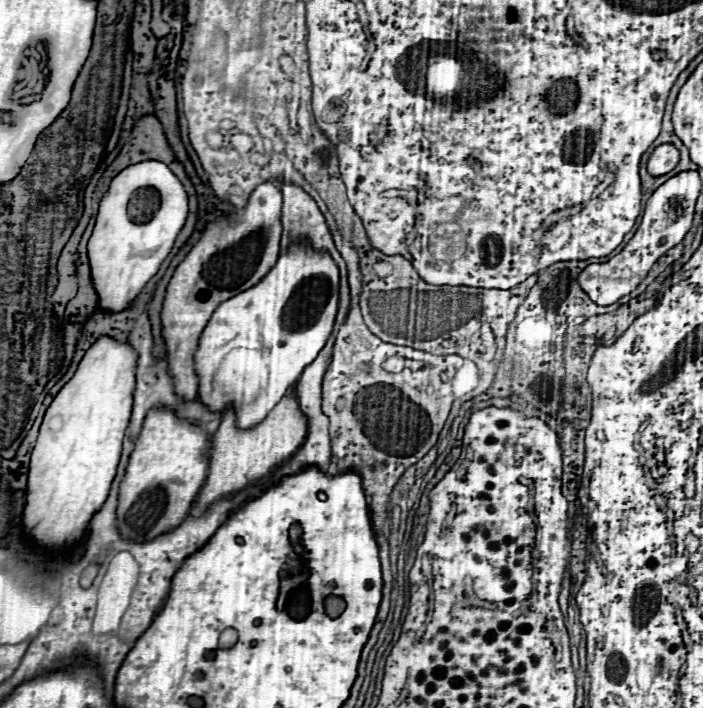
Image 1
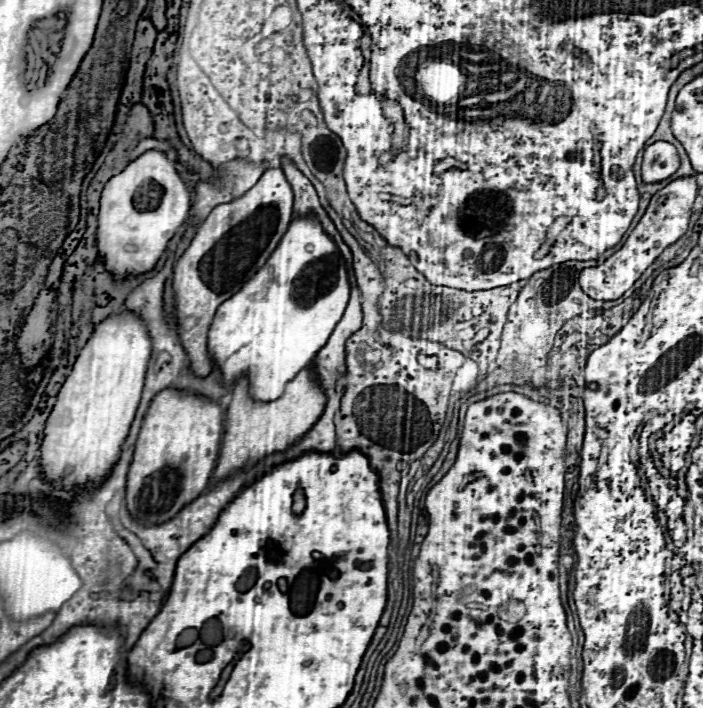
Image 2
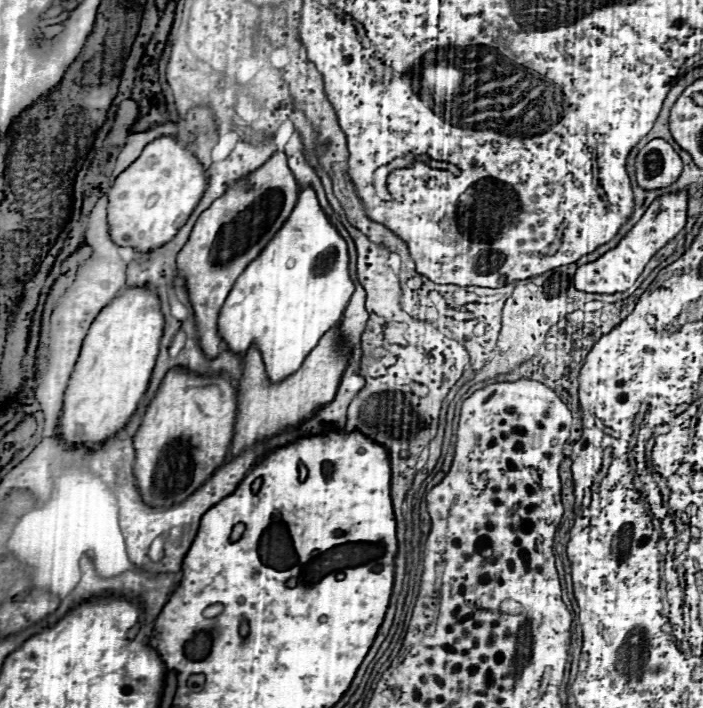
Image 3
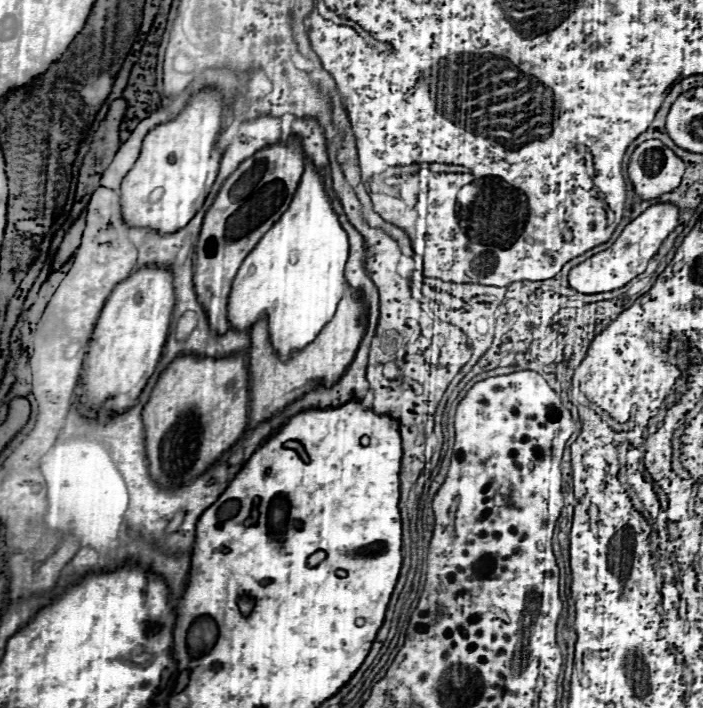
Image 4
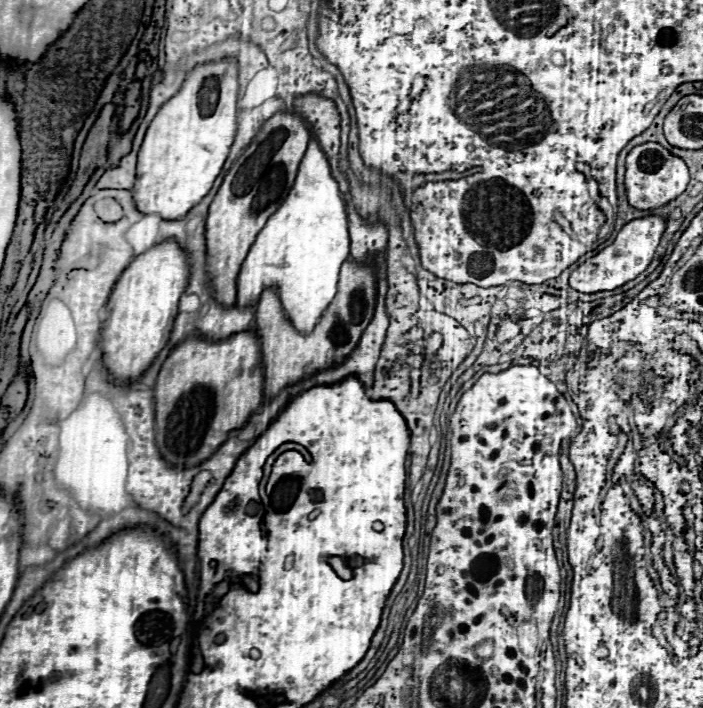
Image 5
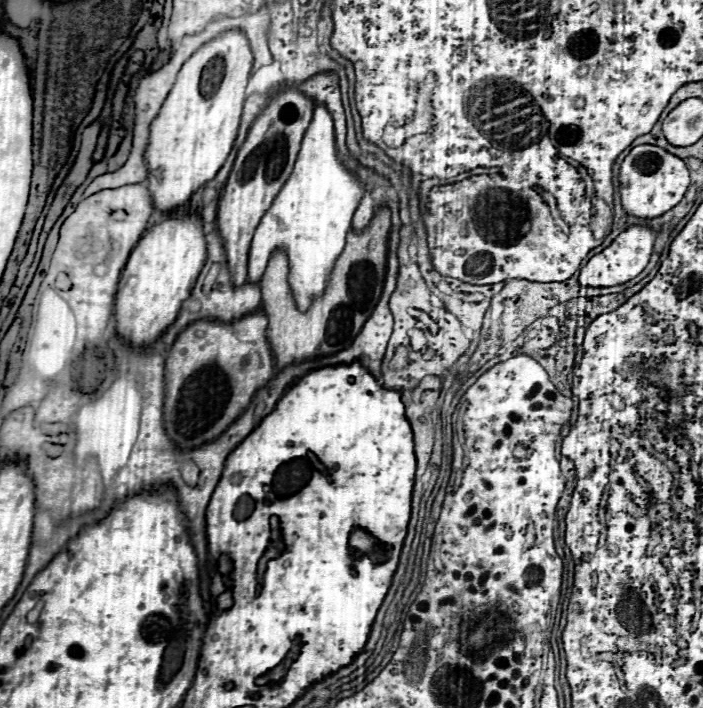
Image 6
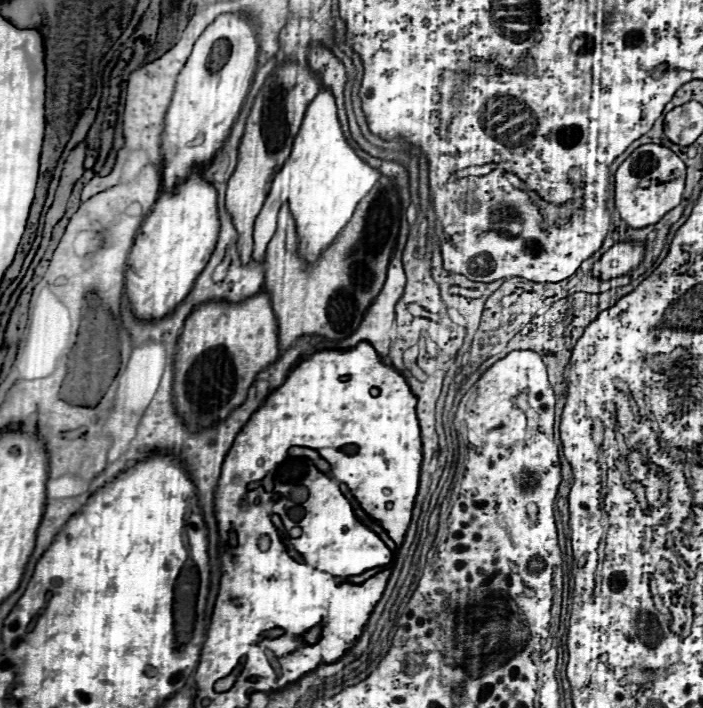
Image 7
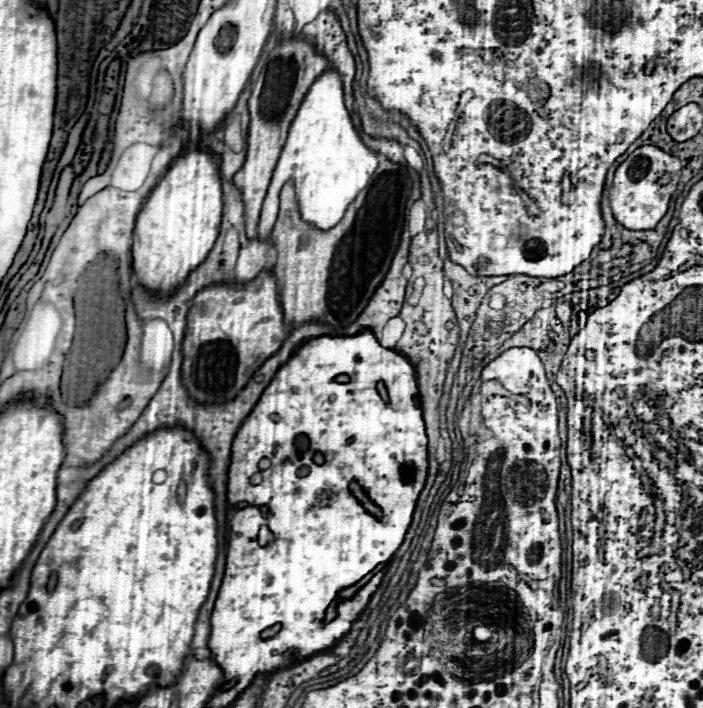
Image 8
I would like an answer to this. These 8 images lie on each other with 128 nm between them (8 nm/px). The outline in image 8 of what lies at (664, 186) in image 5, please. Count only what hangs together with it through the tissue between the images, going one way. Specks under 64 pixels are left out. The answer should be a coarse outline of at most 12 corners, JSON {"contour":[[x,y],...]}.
{"contour":[[636,148],[610,190],[614,218],[650,230],[668,212],[680,160]]}

